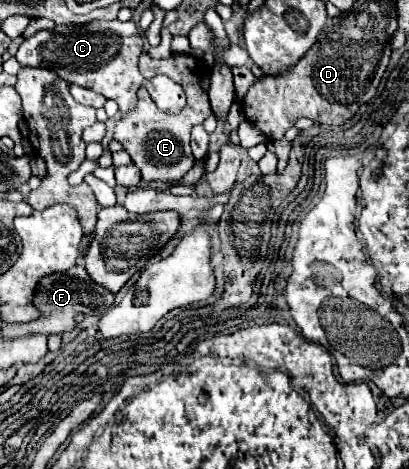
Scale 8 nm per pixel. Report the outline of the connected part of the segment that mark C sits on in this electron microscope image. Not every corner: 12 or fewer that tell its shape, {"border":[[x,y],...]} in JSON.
{"border":[[134,21],[56,25],[22,43],[22,67],[136,107]]}

